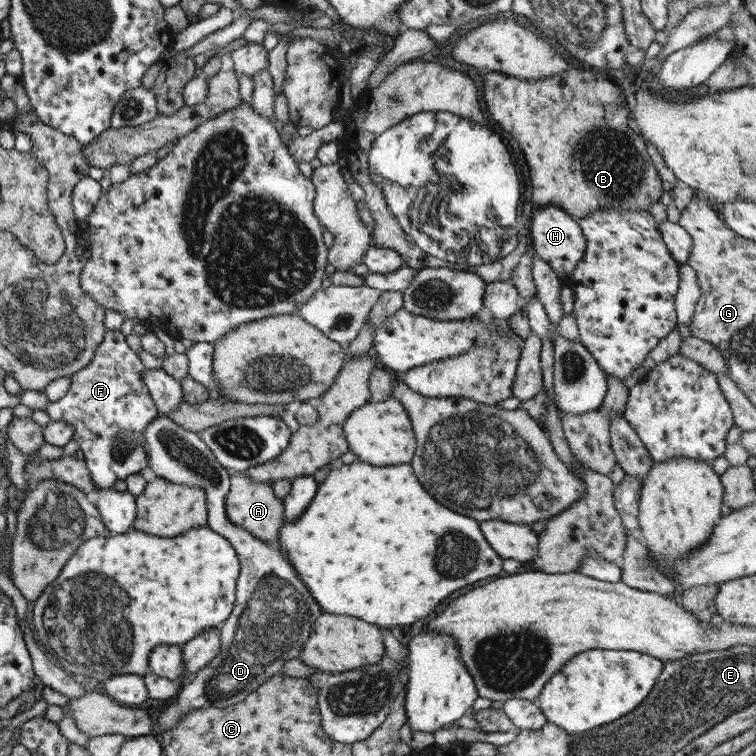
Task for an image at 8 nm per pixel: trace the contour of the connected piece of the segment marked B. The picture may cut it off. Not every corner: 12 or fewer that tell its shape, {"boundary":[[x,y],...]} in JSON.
{"boundary":[[599,72],[483,74],[535,206],[649,211],[665,185]]}

